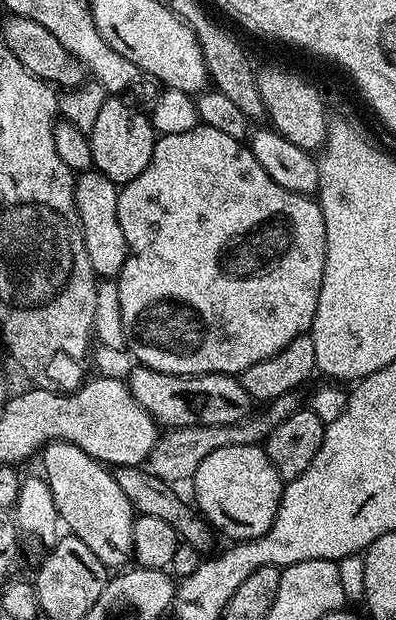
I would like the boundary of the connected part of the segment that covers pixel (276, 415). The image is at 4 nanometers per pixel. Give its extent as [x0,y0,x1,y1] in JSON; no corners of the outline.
[148,392,300,486]

